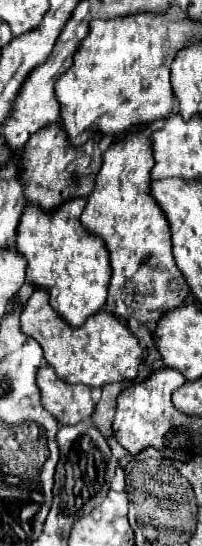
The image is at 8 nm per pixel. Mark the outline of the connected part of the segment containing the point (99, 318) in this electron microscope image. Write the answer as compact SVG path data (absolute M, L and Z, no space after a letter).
M36 289L20 313L20 329L44 349L44 359L66 383L82 383L88 387L102 387L116 381L132 381L142 363L142 349L138 339L126 325L108 311L98 311L80 327L70 327L50 307L48 293Z

